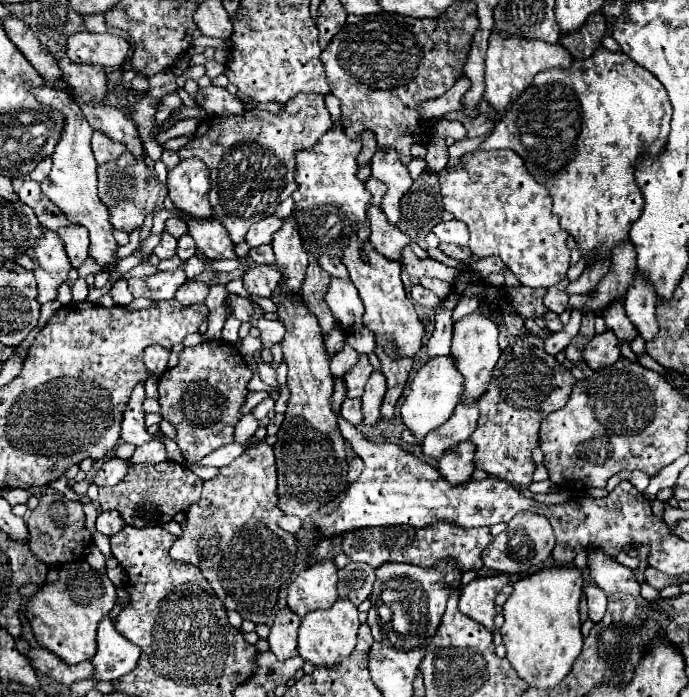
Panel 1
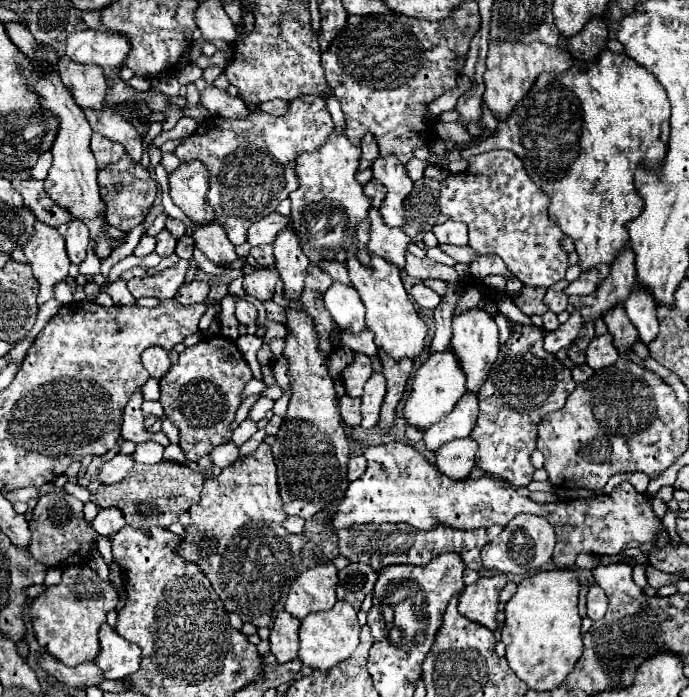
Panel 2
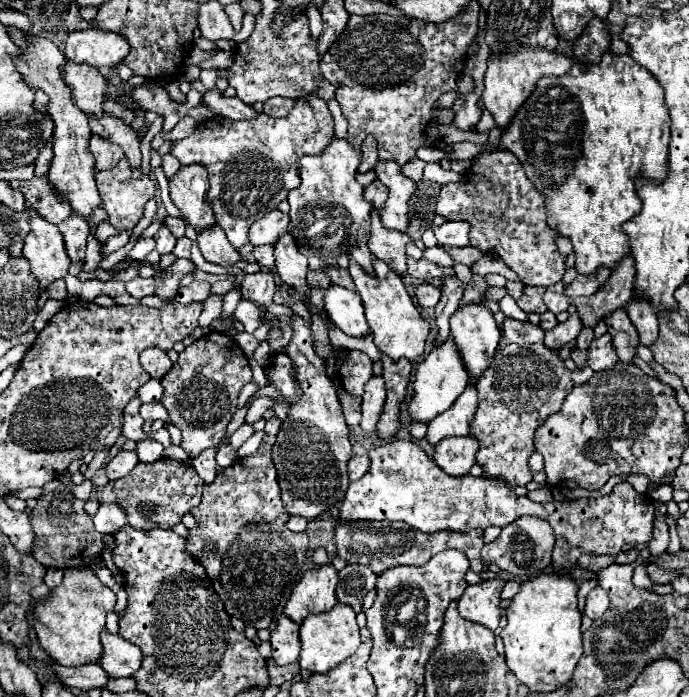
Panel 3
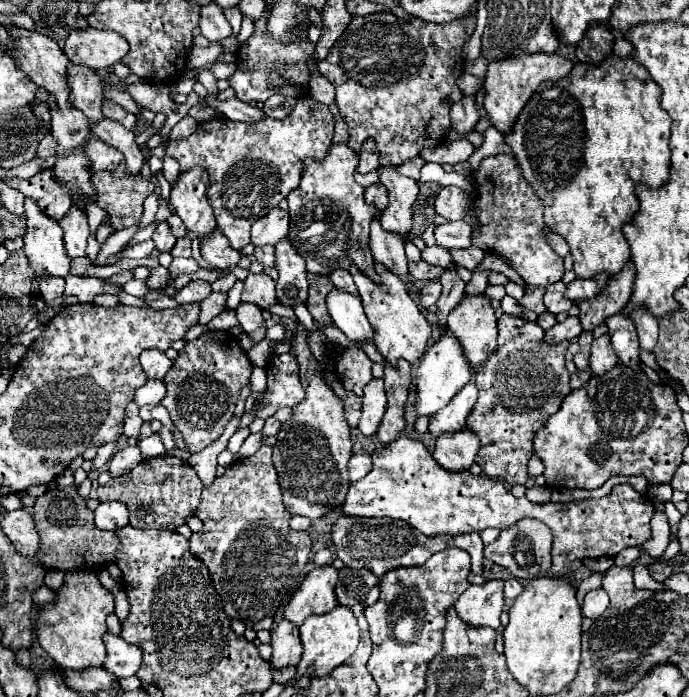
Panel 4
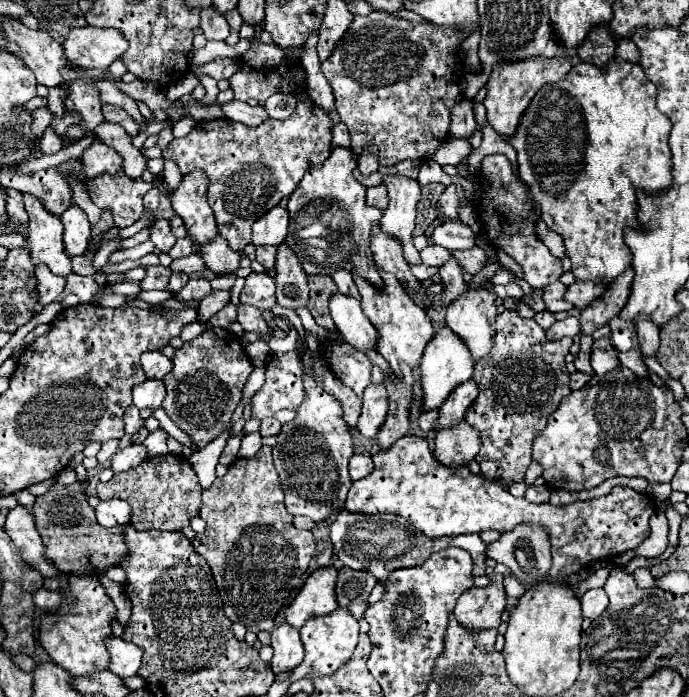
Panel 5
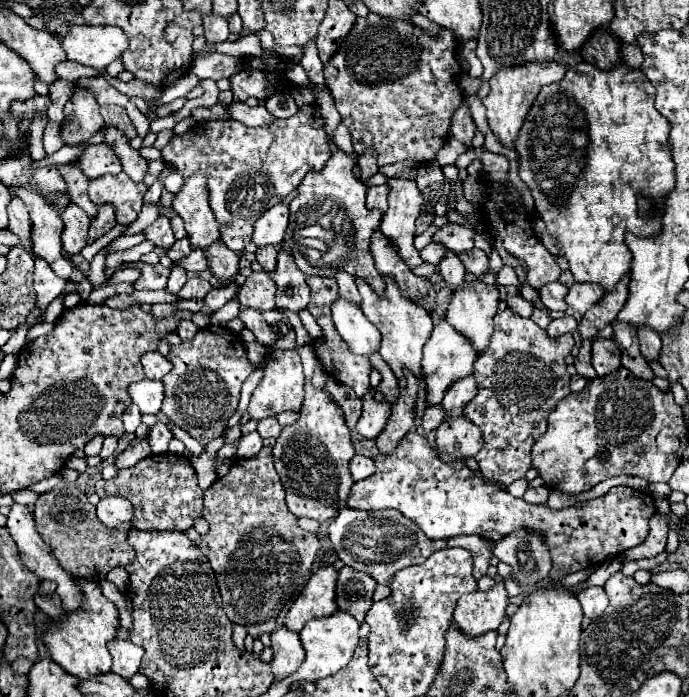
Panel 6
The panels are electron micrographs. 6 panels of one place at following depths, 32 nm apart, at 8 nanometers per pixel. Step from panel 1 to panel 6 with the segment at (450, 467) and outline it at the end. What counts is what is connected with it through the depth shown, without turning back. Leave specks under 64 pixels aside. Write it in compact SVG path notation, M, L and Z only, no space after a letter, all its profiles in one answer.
M464 416L460 420L444 420L436 430L436 446L444 460L462 460L476 456L482 448L484 438L476 424L468 424Z

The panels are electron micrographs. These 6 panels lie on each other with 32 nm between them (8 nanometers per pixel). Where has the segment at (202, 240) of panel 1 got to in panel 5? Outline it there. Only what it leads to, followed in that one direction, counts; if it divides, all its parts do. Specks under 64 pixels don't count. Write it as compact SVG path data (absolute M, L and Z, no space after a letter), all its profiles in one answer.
M222 236L212 240L210 244L204 244L202 254L204 254L206 266L218 276L228 276L228 274L234 274L238 270L240 254L234 252L232 248L228 248L228 244L224 242Z

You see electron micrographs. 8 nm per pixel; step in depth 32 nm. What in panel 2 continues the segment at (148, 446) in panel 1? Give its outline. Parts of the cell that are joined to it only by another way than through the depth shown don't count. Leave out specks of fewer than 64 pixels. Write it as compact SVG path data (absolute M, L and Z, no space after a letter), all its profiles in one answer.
M150 440L150 442L138 444L138 448L134 452L134 460L144 462L144 464L156 464L156 462L160 462L164 458L162 454L164 454L164 446Z

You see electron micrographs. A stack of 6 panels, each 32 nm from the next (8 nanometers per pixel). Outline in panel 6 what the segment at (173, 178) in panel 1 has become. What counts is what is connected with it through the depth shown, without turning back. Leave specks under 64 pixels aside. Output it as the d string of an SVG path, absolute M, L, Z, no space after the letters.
M194 174L186 178L182 190L174 198L174 210L186 224L186 232L192 248L208 248L220 240L220 224L216 224L214 212L208 200L206 178Z

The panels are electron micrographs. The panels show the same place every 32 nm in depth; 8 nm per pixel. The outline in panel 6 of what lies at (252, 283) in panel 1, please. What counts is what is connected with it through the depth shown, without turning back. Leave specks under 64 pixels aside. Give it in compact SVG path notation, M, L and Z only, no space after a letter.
M252 272L246 282L242 284L240 292L238 292L238 300L242 306L246 308L254 308L254 310L274 310L274 292L276 292L276 284L270 278L270 274L266 272Z

